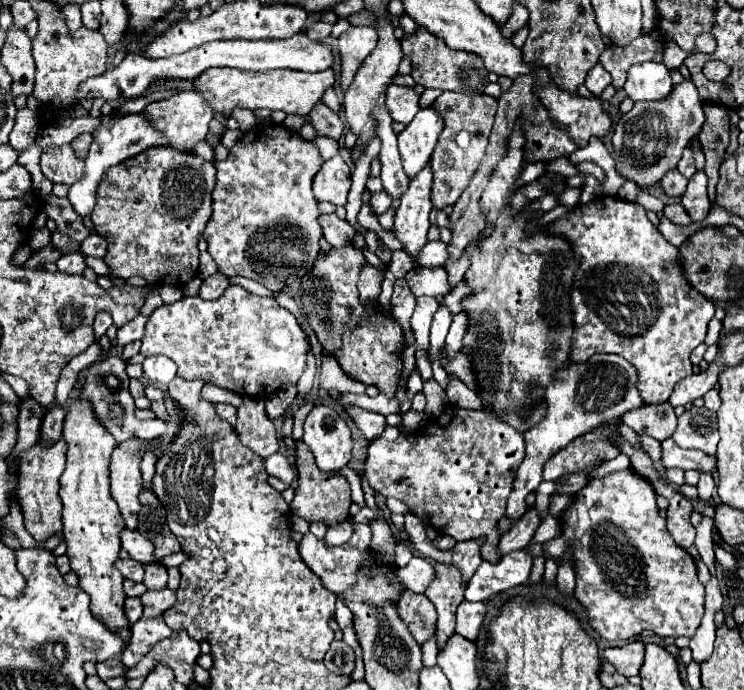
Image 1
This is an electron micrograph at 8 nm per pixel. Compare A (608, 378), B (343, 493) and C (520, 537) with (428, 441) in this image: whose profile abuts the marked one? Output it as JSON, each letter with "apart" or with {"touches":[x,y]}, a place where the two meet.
{"A":{"touches":[515,474]},"B":"apart","C":{"touches":[498,544]}}

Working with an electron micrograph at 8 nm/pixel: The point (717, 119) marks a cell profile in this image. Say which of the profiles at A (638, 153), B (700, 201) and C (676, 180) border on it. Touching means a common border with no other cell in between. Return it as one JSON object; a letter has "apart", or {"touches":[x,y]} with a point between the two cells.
{"A":{"touches":[705,118]},"B":{"touches":[706,186]},"C":"apart"}

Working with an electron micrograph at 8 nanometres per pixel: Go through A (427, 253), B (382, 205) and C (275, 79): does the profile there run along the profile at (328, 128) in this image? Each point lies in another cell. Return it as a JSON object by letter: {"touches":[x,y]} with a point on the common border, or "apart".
{"A":"apart","B":"apart","C":{"touches":[313,108]}}

